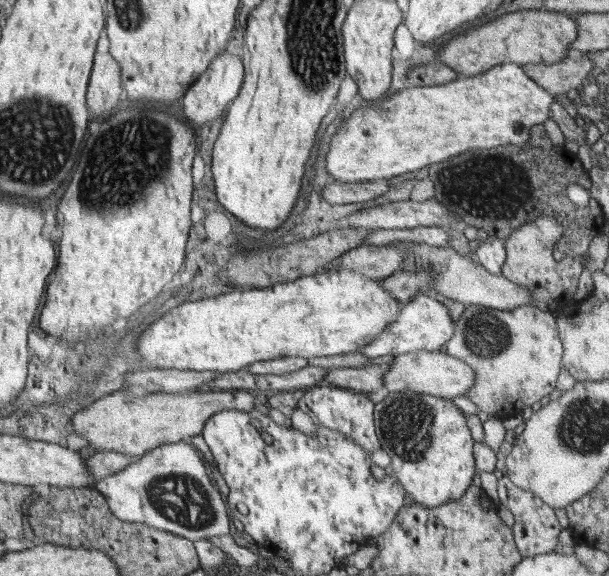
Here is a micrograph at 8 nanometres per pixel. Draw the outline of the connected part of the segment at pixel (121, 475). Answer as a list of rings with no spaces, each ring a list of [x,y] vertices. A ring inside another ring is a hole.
[[[184,442],[162,444],[134,458],[126,469],[97,480],[95,488],[103,494],[109,509],[122,521],[154,525],[189,541],[230,534],[228,509],[220,491],[210,481],[204,461],[194,445]]]

